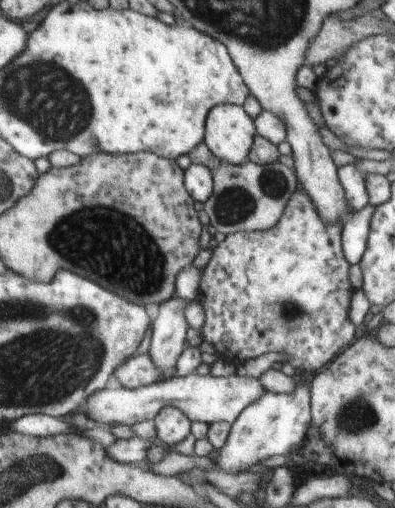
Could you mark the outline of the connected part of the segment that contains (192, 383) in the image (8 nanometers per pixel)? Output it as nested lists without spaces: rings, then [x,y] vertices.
[[[195,372],[136,389],[105,387],[100,391],[95,391],[88,398],[88,404],[83,410],[89,418],[112,426],[116,424],[131,426],[141,421],[153,421],[159,411],[165,407],[181,409],[191,423],[210,425],[225,421],[232,425],[243,409],[255,402],[255,399],[258,399],[263,393],[267,392],[260,385],[259,379],[239,375],[217,377],[209,374],[202,376]]]

